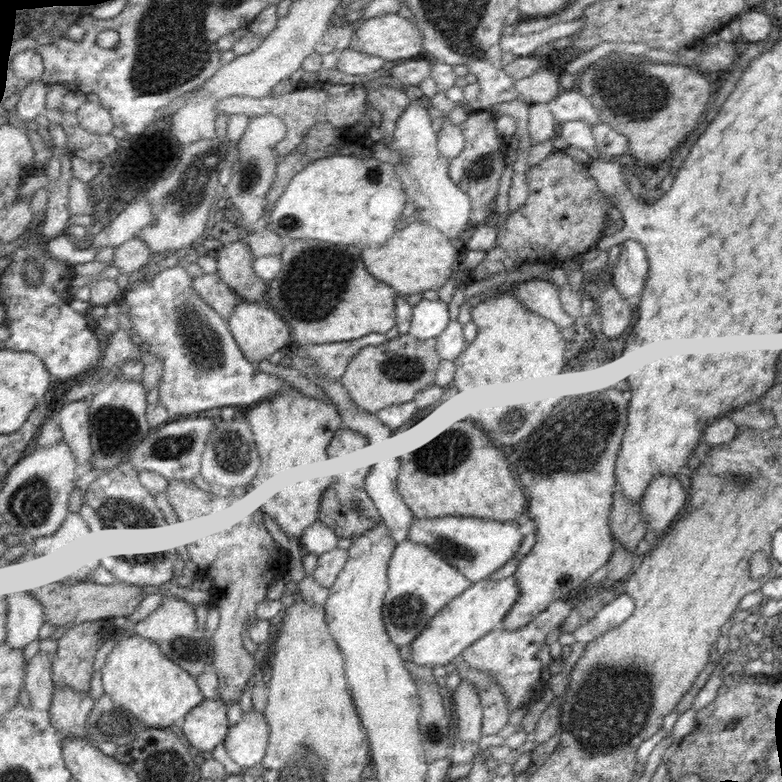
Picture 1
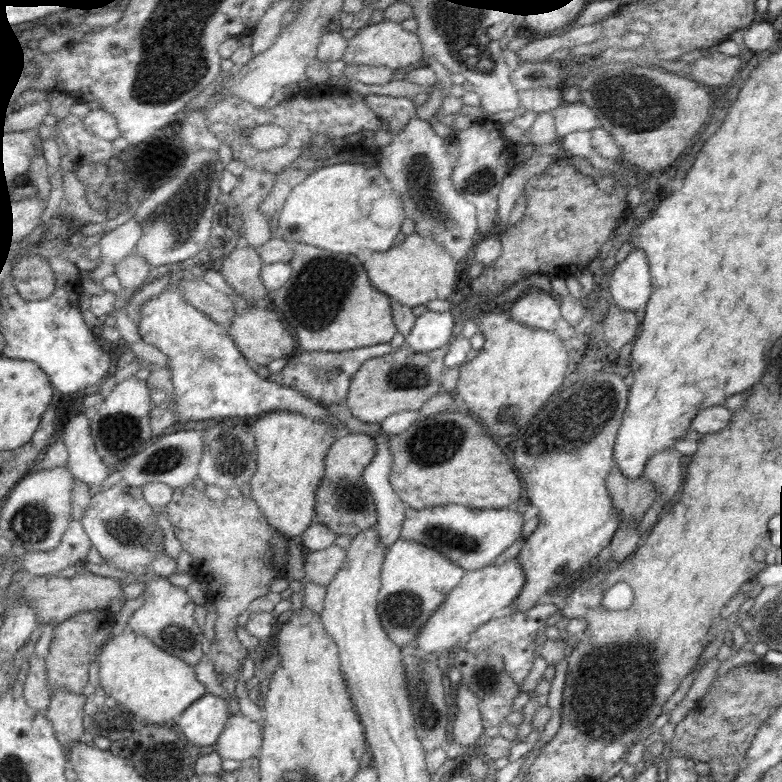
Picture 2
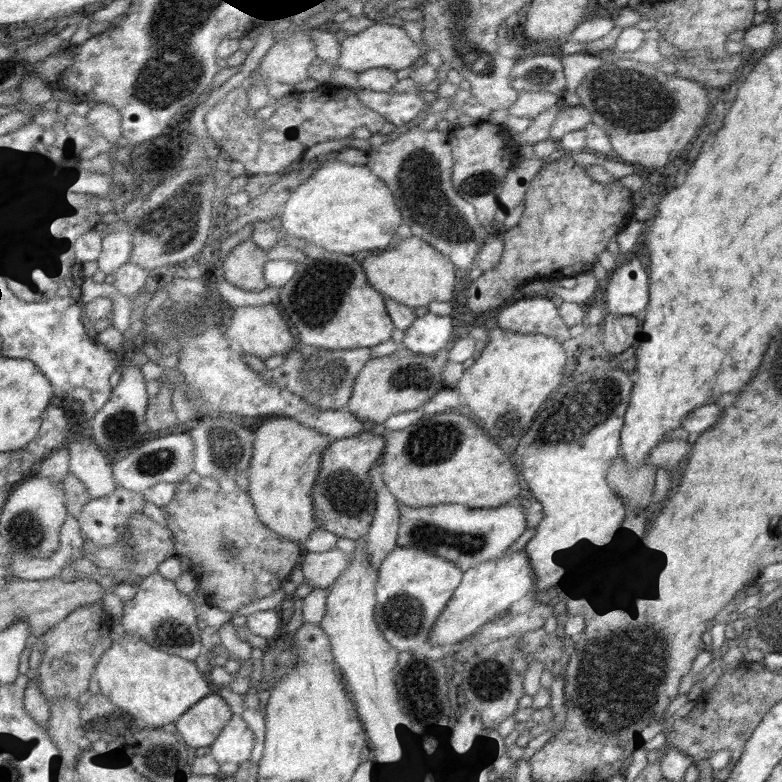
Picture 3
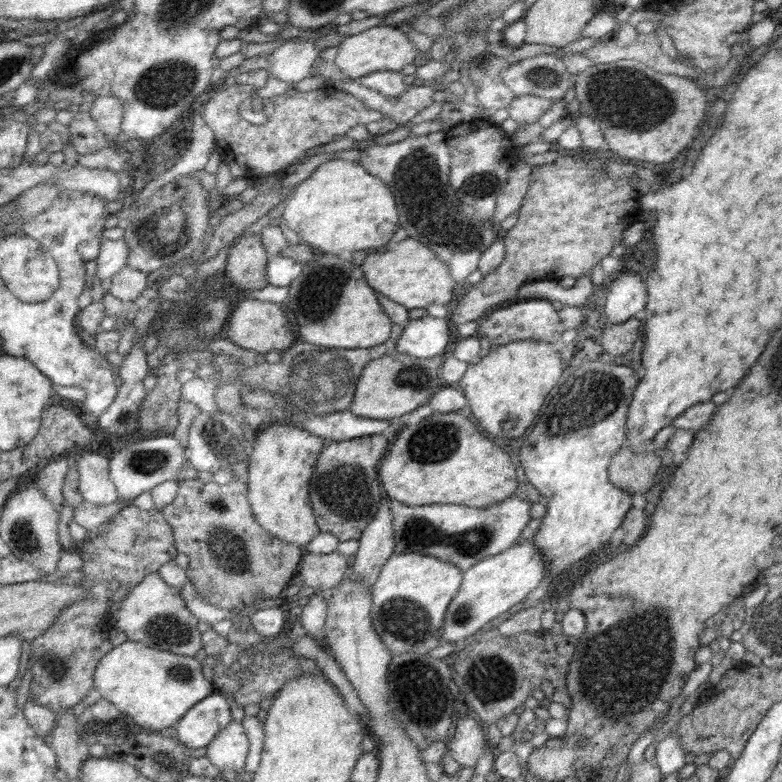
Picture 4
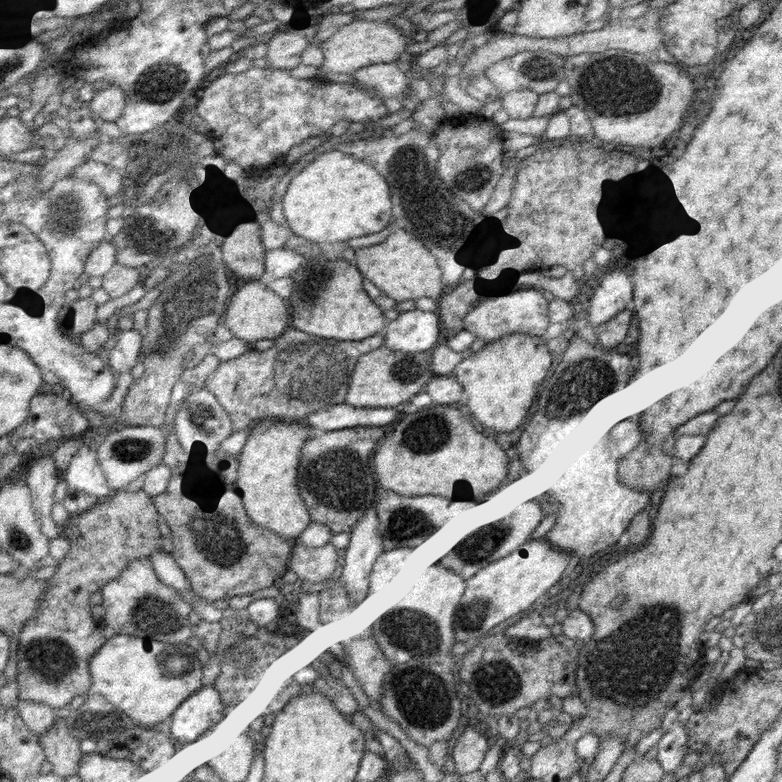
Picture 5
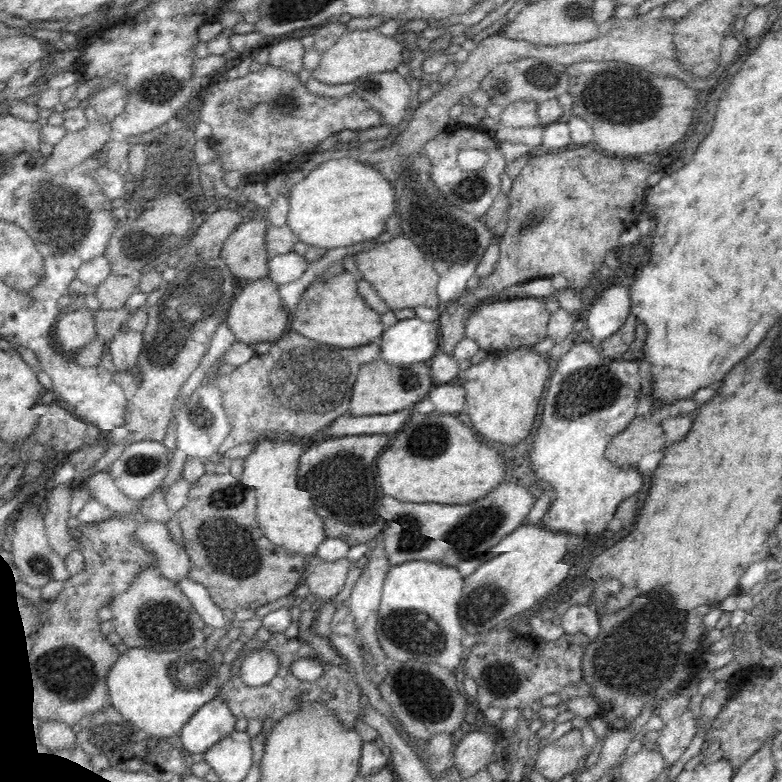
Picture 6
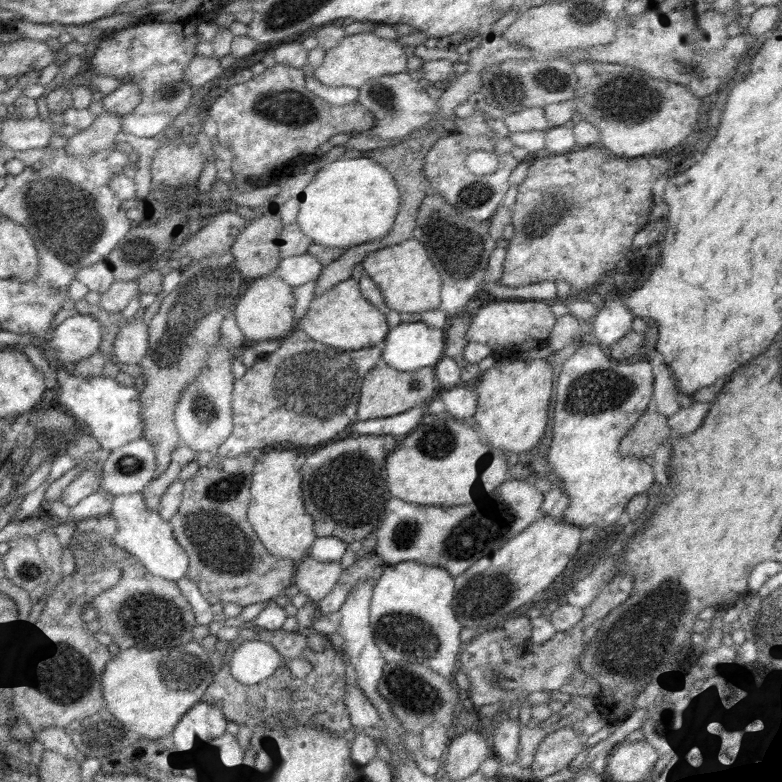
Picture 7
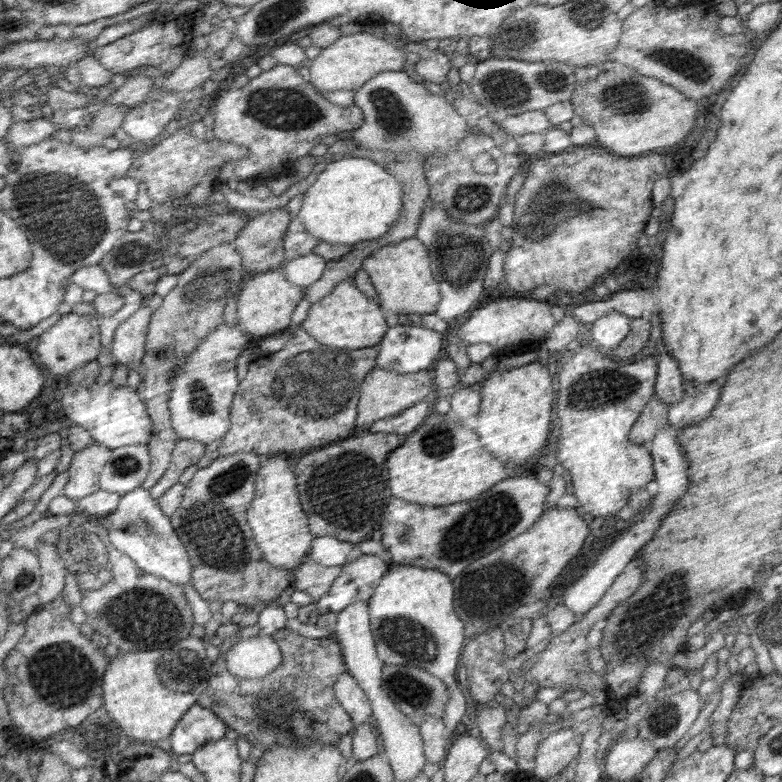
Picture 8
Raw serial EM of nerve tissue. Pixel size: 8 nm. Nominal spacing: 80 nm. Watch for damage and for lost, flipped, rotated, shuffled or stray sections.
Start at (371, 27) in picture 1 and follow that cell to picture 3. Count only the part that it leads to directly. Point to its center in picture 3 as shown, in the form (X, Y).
(380, 45)

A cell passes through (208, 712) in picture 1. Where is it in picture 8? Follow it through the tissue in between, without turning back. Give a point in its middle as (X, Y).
(199, 726)

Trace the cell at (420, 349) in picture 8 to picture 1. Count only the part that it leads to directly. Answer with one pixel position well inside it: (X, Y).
(428, 319)

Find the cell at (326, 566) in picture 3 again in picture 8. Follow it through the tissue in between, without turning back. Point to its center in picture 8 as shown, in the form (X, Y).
(316, 580)

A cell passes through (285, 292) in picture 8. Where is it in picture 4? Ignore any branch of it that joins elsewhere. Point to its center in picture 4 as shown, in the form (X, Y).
(259, 327)

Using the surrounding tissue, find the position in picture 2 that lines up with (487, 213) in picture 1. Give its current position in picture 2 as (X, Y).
(490, 222)

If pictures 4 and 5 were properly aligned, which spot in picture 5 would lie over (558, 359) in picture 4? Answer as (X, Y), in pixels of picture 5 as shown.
(550, 349)

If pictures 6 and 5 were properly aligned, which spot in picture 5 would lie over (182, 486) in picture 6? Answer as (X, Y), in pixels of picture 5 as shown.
(165, 472)

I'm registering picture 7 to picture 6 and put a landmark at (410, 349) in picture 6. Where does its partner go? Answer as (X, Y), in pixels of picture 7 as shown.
(417, 351)

